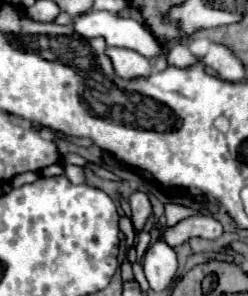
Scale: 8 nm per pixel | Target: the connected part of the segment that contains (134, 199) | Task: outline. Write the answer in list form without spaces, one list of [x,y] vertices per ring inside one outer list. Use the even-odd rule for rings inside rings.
[[[132,191],[132,193],[130,193],[130,209],[132,209],[134,229],[142,231],[148,215],[152,213],[152,205],[150,205],[148,195],[142,193],[142,191]]]

